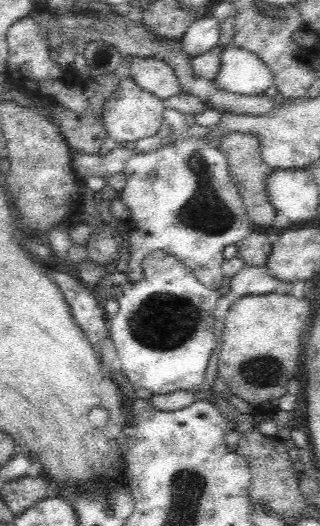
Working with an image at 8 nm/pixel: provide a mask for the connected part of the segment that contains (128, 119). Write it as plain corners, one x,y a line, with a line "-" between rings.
127,77
120,81
109,101
104,102
104,106
98,114
104,122
108,135
121,143
124,141
139,141
143,137
155,135
164,120
166,110
167,108
163,106
163,99
159,99
150,91
141,89
133,79

